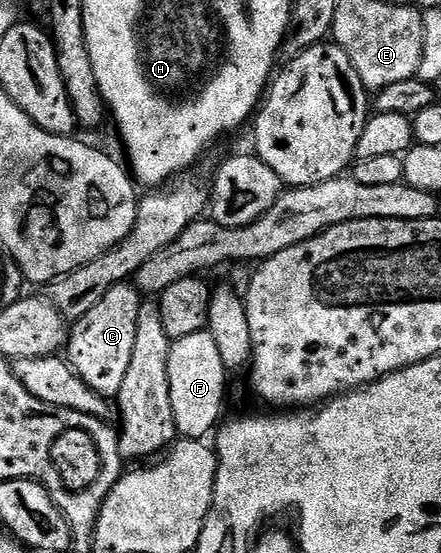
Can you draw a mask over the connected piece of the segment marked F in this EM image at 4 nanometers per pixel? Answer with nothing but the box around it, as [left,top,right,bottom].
[167,330,227,440]

